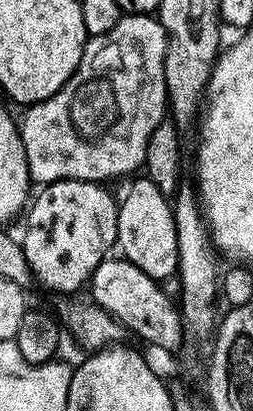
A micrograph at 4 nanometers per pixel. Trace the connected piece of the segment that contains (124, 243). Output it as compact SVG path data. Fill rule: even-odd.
M147 175L136 178L137 182L120 198L117 207L117 244L124 260L135 263L139 271L152 277L154 281L164 282L164 277L177 273L179 243L175 235L175 219L170 198Z

